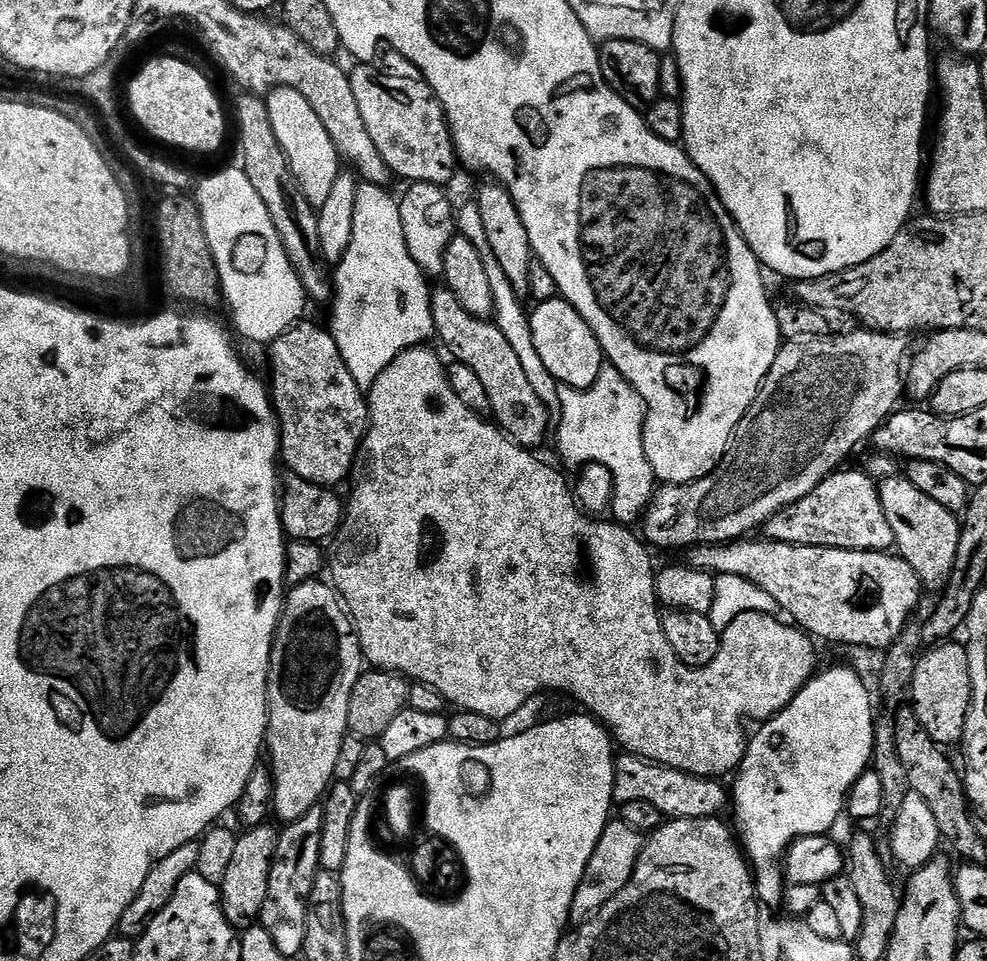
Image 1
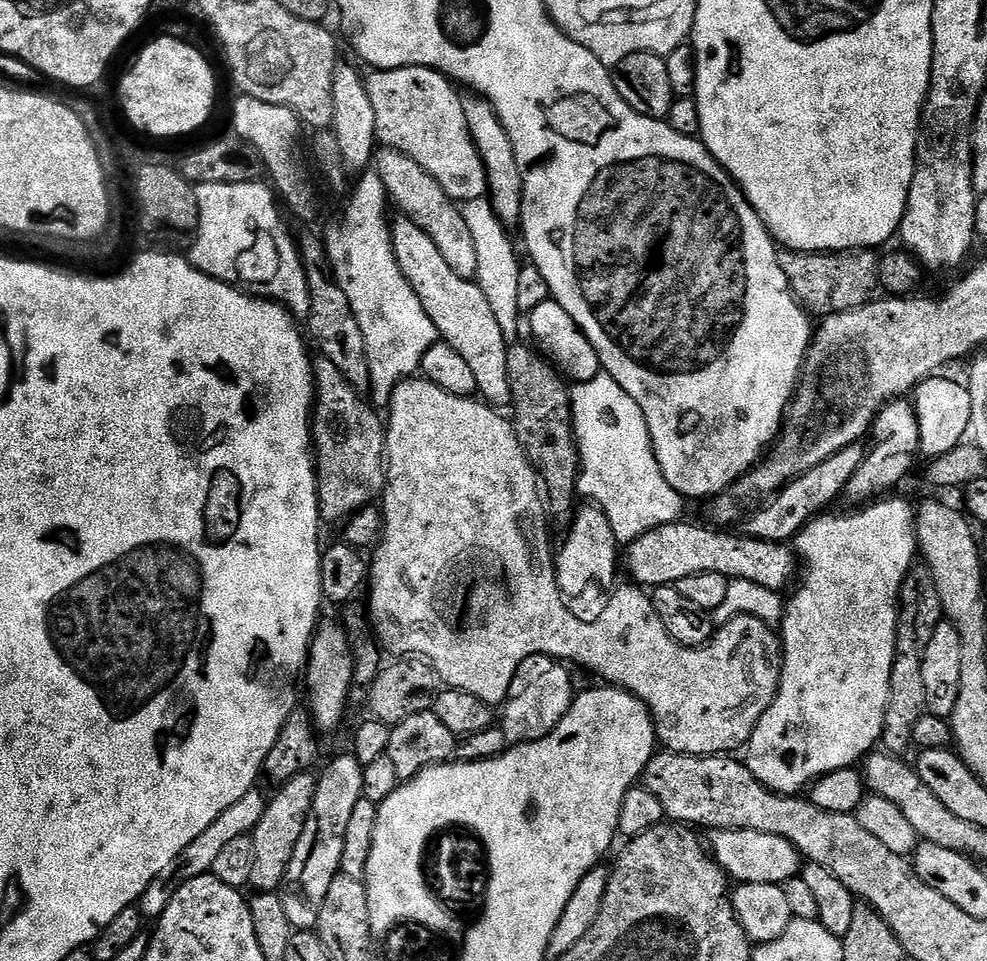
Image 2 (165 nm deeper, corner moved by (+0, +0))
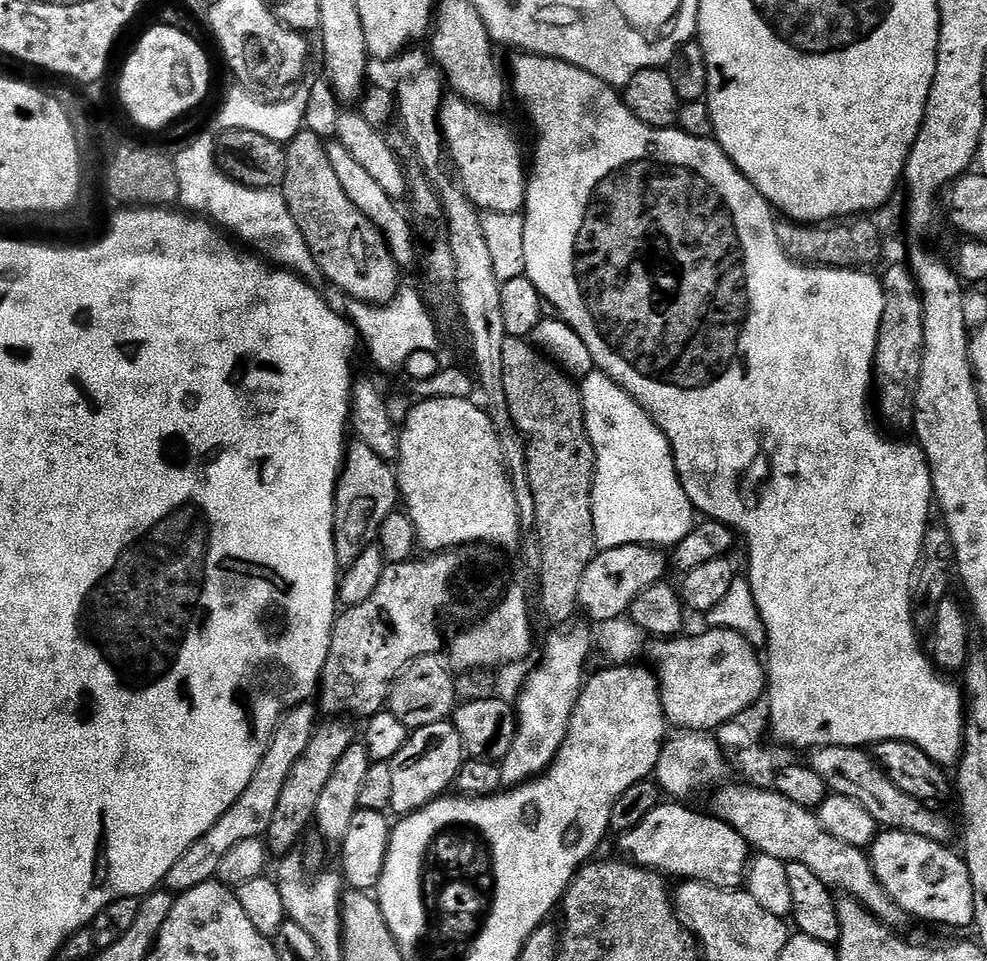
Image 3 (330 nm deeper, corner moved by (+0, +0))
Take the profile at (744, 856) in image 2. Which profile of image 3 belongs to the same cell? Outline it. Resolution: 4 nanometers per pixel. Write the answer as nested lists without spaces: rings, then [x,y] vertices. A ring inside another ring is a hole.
[[[662,802],[657,808],[650,810],[650,814],[646,814],[646,818],[642,818],[636,828],[631,828],[619,837],[620,848],[625,852],[621,853],[641,868],[652,868],[655,872],[667,874],[669,877],[680,876],[681,881],[702,880],[719,888],[739,889],[745,883],[750,863],[750,849],[742,834],[738,834],[736,828],[719,820],[715,814],[708,813],[707,816],[706,813],[695,812],[684,804],[687,803]]]

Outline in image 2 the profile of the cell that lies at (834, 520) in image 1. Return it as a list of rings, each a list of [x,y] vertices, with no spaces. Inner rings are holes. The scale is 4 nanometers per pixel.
[[[901,398],[898,400],[891,400],[886,407],[880,411],[878,429],[884,436],[888,436],[885,440],[877,442],[873,448],[865,455],[862,466],[858,466],[858,470],[854,474],[854,478],[850,478],[848,487],[846,489],[847,499],[864,500],[860,502],[868,502],[873,498],[884,498],[889,495],[891,488],[896,488],[908,476],[908,471],[912,468],[912,459],[915,458],[916,452],[921,451],[920,446],[920,420],[916,417],[916,406],[911,399]]]

